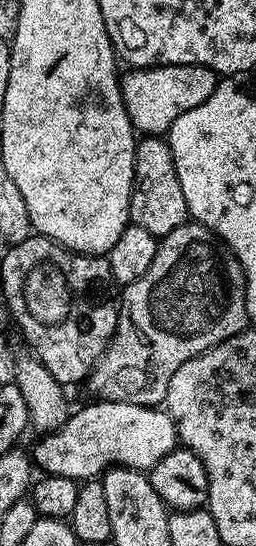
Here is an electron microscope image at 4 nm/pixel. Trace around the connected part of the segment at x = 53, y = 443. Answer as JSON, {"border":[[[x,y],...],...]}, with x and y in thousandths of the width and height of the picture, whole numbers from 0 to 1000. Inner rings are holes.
{"border":[[[383,731],[383,740],[348,740],[273,760],[270,769],[223,791],[164,797],[121,826],[121,842],[164,859],[164,866],[195,872],[242,872],[305,883],[375,879],[398,868],[453,853],[461,857],[523,857],[531,864],[578,866],[680,821],[695,819],[691,784],[660,756],[613,744],[523,740],[496,733]]]}

